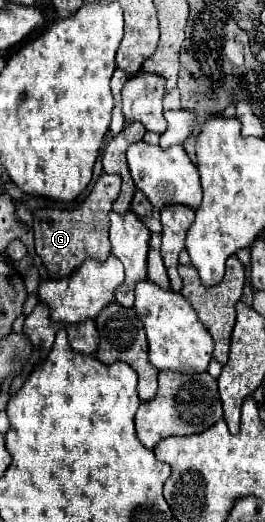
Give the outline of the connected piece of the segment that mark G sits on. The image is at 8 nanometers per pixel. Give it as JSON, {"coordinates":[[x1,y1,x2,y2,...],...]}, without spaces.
{"coordinates":[[103,174,89,196,75,210,57,210,57,208,41,208,37,210,33,232,35,232,35,252,43,260,49,278,61,280,71,276,87,258,95,258,105,262,111,254,109,246,109,212,113,210,113,202,117,200,121,190,121,178,115,174]]}

